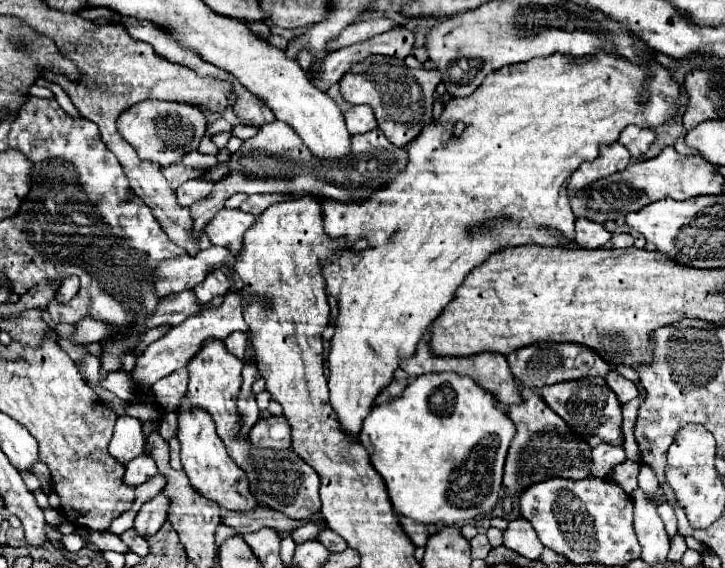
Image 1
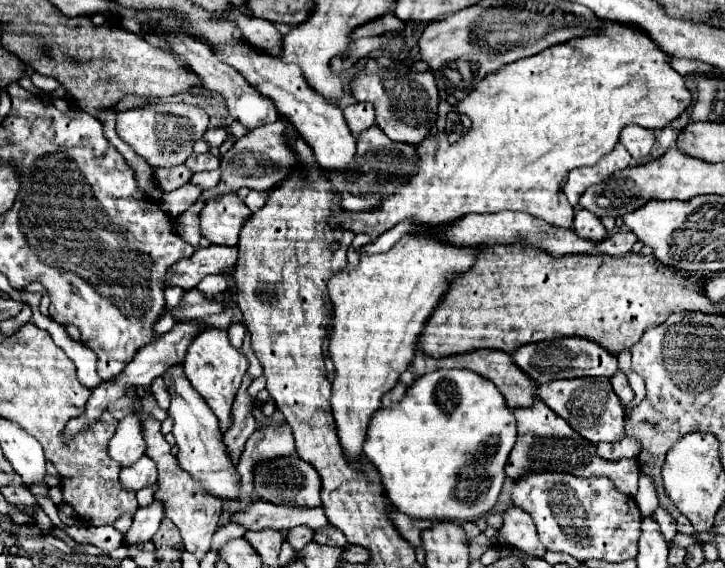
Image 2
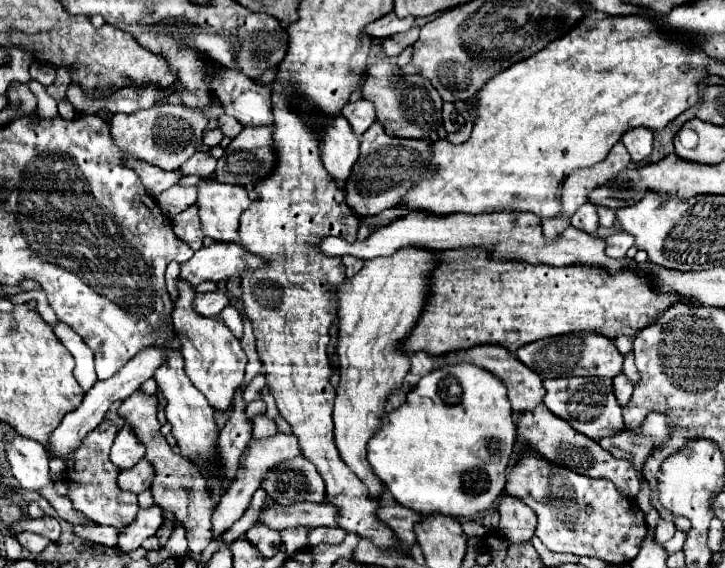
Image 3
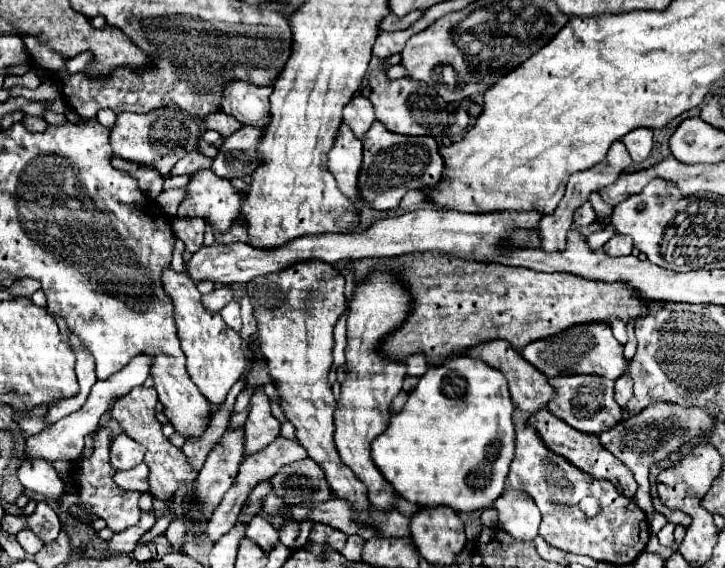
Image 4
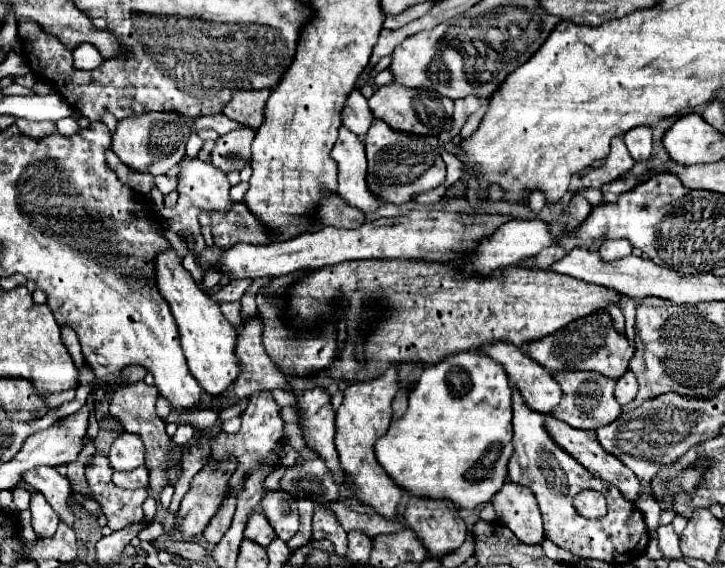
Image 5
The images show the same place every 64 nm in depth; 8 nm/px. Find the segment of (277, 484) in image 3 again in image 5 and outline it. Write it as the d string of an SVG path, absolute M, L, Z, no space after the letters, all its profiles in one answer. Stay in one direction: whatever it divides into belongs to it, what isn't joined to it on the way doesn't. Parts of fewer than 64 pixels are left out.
M306 460L304 464L294 464L286 468L280 478L280 490L288 492L294 498L312 498L314 502L334 502L340 494L340 488L334 484L330 470L324 460Z

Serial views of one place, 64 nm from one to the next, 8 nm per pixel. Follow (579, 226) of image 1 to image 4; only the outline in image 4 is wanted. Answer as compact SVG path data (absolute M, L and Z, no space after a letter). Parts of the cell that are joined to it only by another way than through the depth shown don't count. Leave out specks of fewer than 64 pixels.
M586 202L584 206L580 206L580 208L574 212L574 224L576 224L576 226L590 226L592 222L596 222L596 214L594 214L592 204Z

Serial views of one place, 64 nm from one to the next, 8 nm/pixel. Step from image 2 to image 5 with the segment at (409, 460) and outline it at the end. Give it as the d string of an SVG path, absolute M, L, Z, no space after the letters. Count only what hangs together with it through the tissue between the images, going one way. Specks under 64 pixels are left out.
M460 352L460 354L444 358L440 364L426 366L422 370L416 386L410 392L408 410L404 412L404 416L400 420L392 420L388 432L374 444L374 454L376 454L378 464L388 472L388 476L400 488L412 492L412 496L418 496L418 498L426 496L426 498L434 498L434 500L452 500L458 508L468 508L468 510L474 510L482 504L488 504L492 500L492 496L500 492L500 486L504 486L506 474L508 474L508 460L512 456L512 388L508 384L508 376L506 376L504 368L498 366L492 358L480 356L476 352Z

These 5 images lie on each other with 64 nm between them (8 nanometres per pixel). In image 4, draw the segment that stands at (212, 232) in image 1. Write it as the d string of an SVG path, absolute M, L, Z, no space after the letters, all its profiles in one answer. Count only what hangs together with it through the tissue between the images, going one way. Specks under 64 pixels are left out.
M202 170L198 174L192 174L192 180L186 186L186 190L188 190L188 198L180 204L178 216L170 218L170 222L176 222L178 218L186 218L186 216L200 216L200 218L204 218L212 226L214 232L226 232L226 230L232 228L234 220L240 214L244 196L240 194L238 188L234 188L230 184L230 180L218 178L212 170Z

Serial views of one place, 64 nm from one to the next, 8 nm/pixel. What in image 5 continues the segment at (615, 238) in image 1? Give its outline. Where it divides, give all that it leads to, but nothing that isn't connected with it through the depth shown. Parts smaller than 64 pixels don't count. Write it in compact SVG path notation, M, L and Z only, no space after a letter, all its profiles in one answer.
M612 240L612 242L604 242L598 252L606 262L612 262L632 254L632 244L628 240Z

